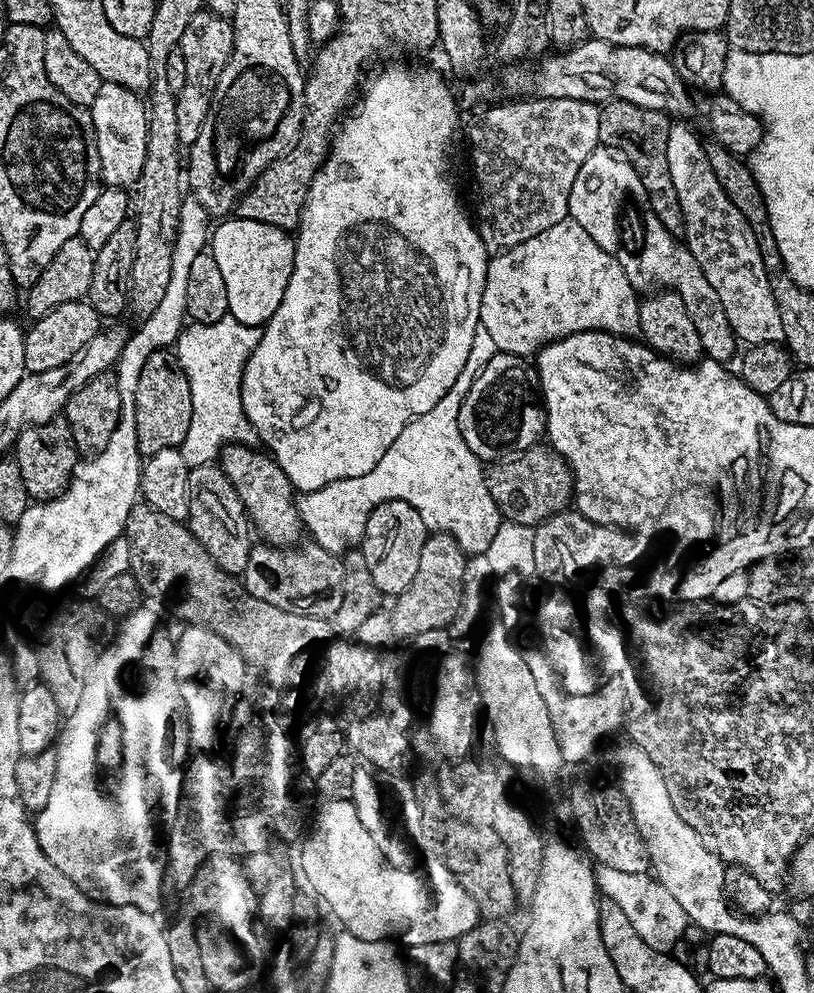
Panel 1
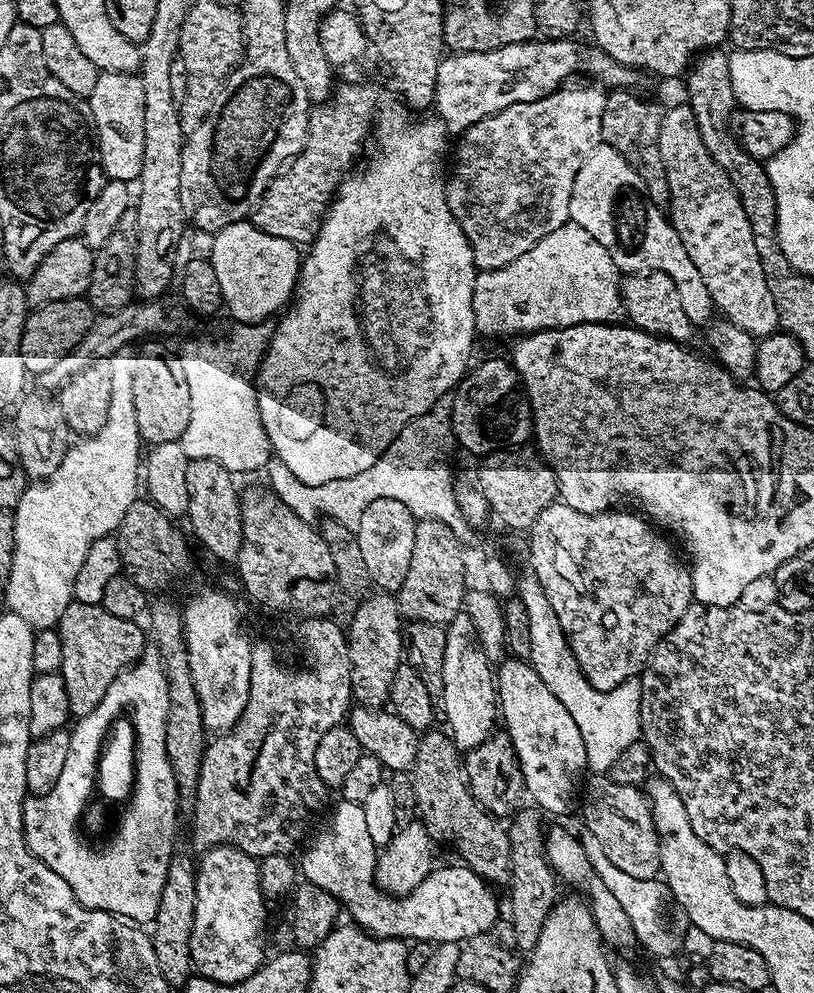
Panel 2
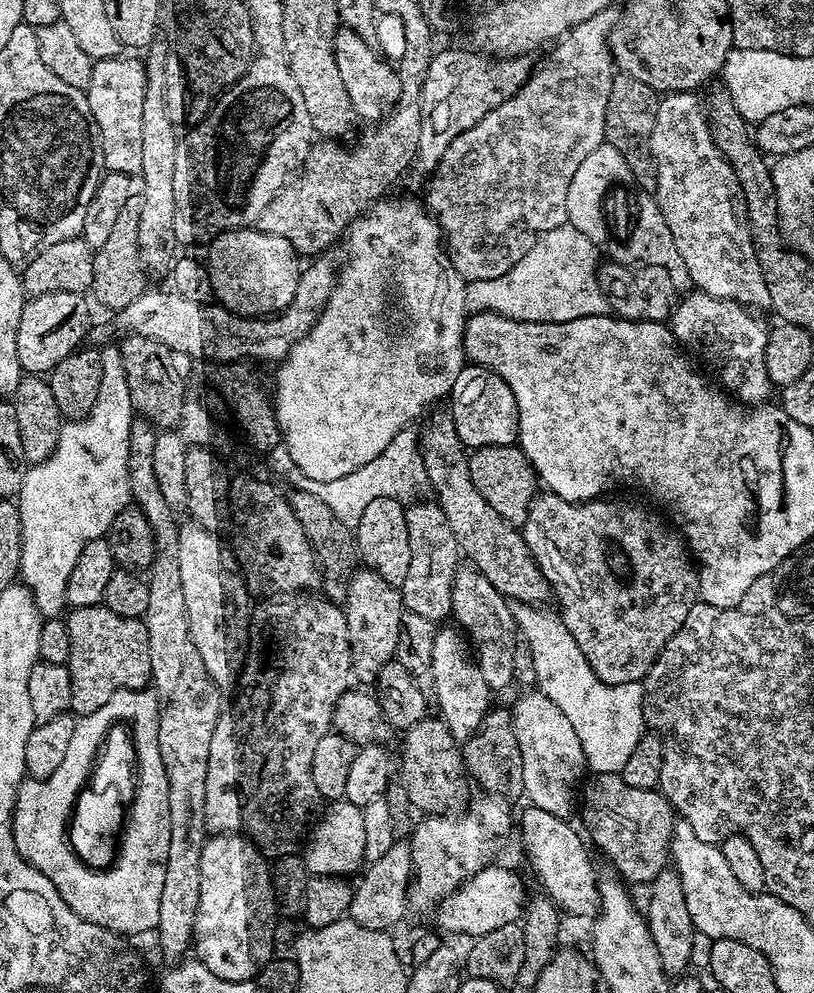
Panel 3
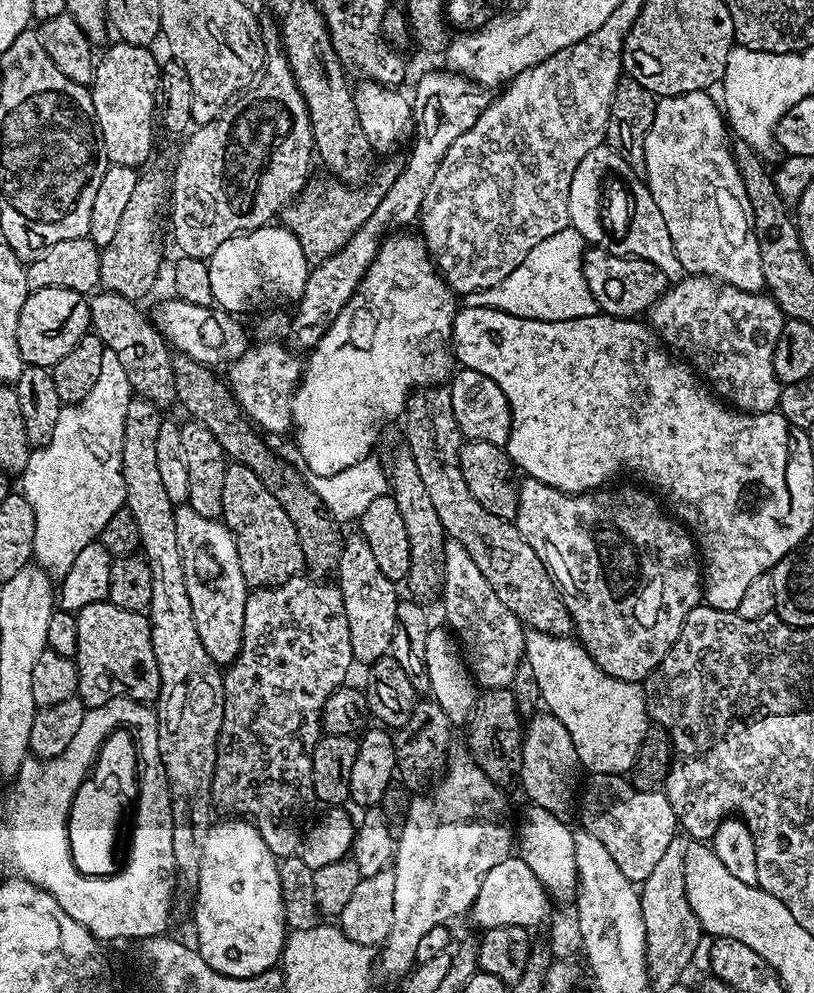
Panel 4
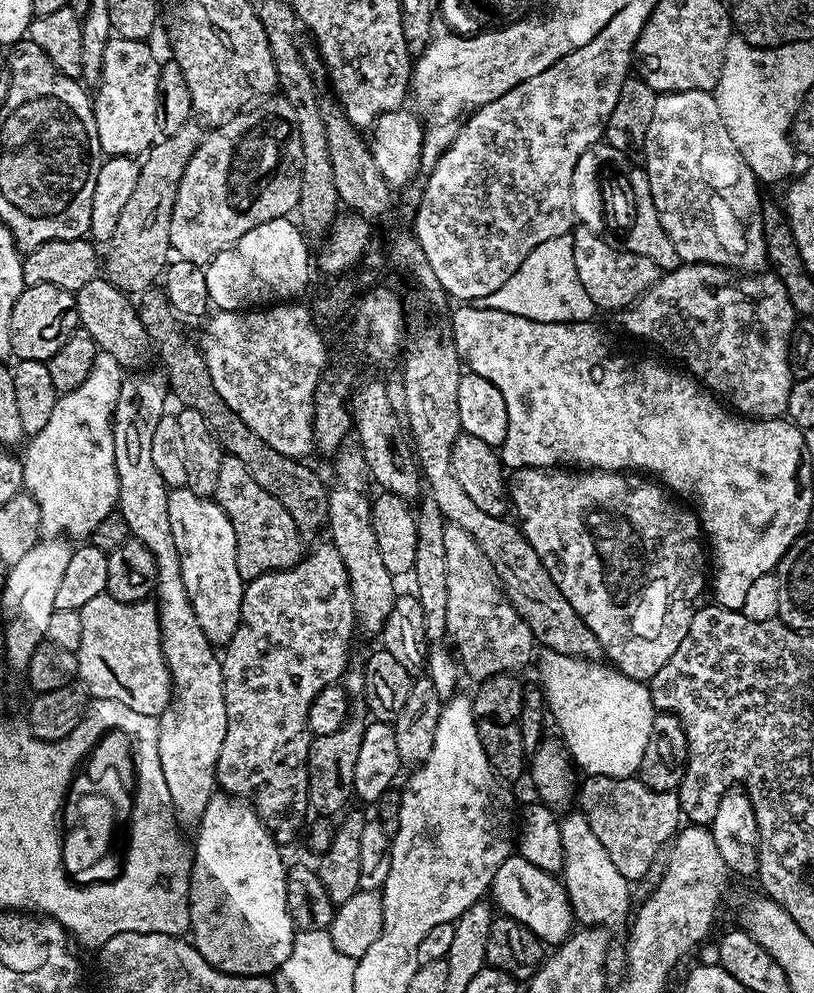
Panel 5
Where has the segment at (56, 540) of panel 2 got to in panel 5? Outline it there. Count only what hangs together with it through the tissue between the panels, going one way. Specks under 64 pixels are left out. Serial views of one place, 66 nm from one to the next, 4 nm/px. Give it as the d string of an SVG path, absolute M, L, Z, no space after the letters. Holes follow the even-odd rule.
M97 351L96 357L94 358L94 366L90 370L90 374L86 374L86 382L82 382L82 386L78 386L78 390L63 393L56 401L54 414L50 414L50 422L46 422L46 426L42 426L42 430L38 430L38 434L27 441L26 447L23 449L23 451L25 450L24 456L22 455L22 463L24 465L24 488L28 495L34 498L34 502L38 502L41 533L47 534L52 538L59 537L61 534L68 538L73 538L72 536L84 536L80 538L88 538L91 537L94 526L98 526L98 522L102 522L102 518L113 515L113 513L117 511L120 495L118 494L118 470L114 463L112 411L118 402L118 390L122 386L125 375L125 369L120 367L120 364L114 357L105 352Z

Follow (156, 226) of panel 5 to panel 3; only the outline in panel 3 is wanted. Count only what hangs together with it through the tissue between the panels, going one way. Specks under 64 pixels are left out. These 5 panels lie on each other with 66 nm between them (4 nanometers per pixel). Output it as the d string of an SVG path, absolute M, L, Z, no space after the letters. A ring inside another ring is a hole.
M130 202L126 206L122 206L117 220L114 221L114 226L110 229L110 235L106 237L106 242L102 242L102 246L95 249L94 278L90 296L95 303L97 300L102 307L112 308L113 313L120 312L146 291L146 284L144 284L146 269L144 263L140 261L140 251L138 250L139 213L139 203Z

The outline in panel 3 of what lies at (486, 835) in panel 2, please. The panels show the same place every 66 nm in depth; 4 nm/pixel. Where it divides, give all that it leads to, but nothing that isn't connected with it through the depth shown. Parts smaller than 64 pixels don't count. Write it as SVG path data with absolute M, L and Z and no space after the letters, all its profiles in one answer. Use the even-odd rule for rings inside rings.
M427 716L407 729L403 736L398 768L413 809L425 815L461 813L467 807L472 792L468 790L470 782L460 742L450 733L444 720L438 716Z

